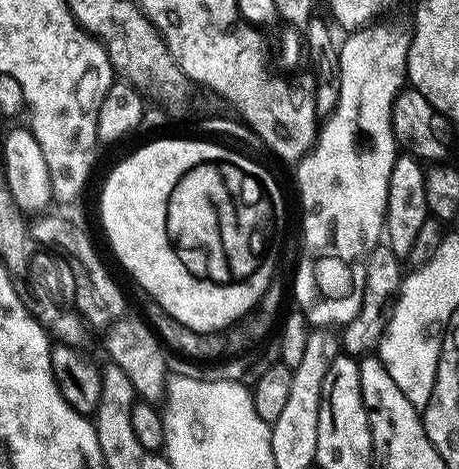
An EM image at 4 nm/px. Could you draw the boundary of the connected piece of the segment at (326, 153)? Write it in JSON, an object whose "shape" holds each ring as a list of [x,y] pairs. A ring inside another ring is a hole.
{"shape":[[[373,23],[368,27],[356,29],[348,32],[347,37],[343,41],[343,45],[338,46],[339,51],[339,94],[337,95],[337,103],[333,107],[333,111],[326,114],[327,121],[318,126],[317,136],[314,145],[310,151],[302,157],[294,166],[295,181],[299,184],[299,201],[303,204],[303,254],[299,257],[299,270],[295,273],[295,301],[298,312],[302,313],[303,318],[307,320],[308,326],[311,327],[342,327],[349,324],[353,319],[353,315],[357,315],[357,311],[361,307],[361,299],[365,291],[365,267],[367,266],[367,257],[374,249],[381,244],[381,238],[385,233],[387,224],[387,197],[391,194],[389,187],[389,175],[393,171],[393,163],[397,156],[397,142],[395,132],[391,126],[391,112],[393,111],[393,103],[397,99],[397,95],[403,92],[408,84],[407,80],[407,46],[409,44],[408,36],[404,33],[398,33],[395,29],[389,29]]]}

